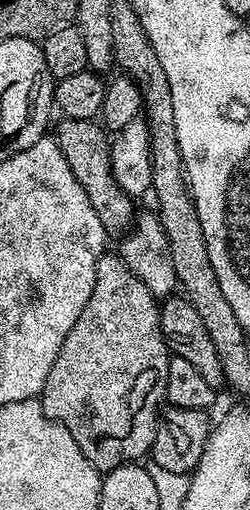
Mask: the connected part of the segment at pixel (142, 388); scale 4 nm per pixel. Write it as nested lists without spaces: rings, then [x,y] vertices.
[[[103,254],[98,259],[96,286],[88,306],[80,310],[76,326],[68,330],[60,354],[42,387],[42,409],[48,418],[62,421],[62,425],[76,438],[76,446],[92,462],[99,473],[105,474],[121,464],[133,464],[147,455],[154,441],[160,409],[166,400],[168,362],[172,355],[160,330],[160,304],[156,297],[128,270],[122,257]]]

